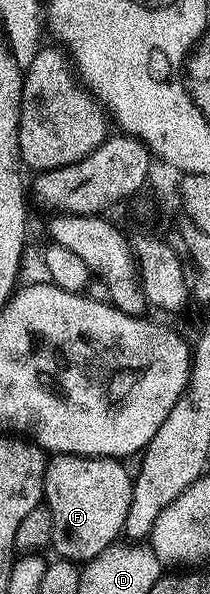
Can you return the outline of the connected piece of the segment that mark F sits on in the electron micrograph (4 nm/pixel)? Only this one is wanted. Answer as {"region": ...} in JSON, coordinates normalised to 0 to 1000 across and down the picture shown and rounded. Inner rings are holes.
{"region":[[[262,764],[229,773],[205,806],[205,842],[248,865],[238,921],[262,921],[267,938],[410,946],[462,933],[524,923],[571,907],[586,880],[624,857],[629,800],[562,773],[505,768],[367,768],[352,764]]]}

